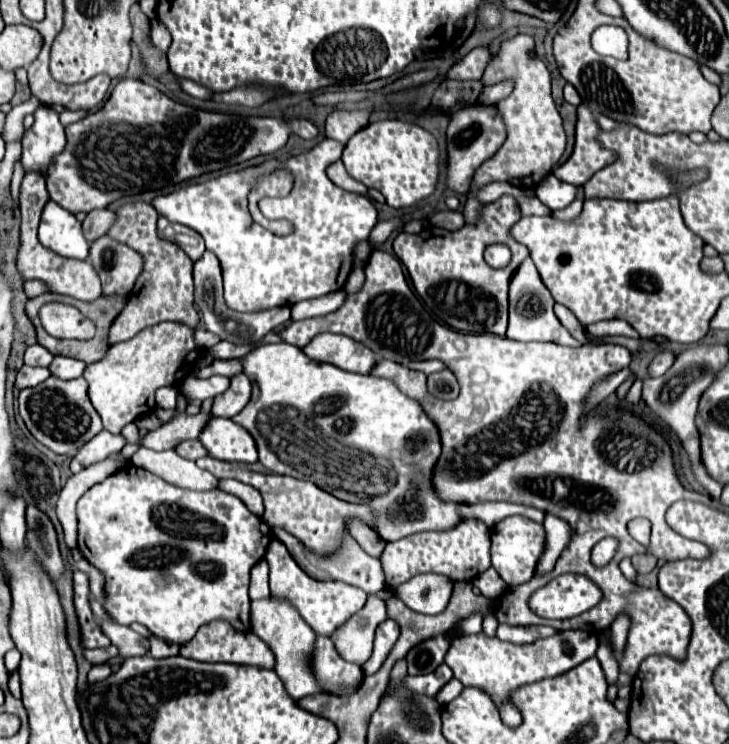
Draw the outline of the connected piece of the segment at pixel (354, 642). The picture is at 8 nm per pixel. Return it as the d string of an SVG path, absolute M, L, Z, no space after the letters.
M371 595L365 603L365 607L335 633L333 643L339 651L339 655L349 661L363 665L371 657L373 649L373 637L379 623L387 619L387 605L377 595Z

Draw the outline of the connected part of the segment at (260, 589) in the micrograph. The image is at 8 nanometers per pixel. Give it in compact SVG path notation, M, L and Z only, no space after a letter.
M259 561L251 569L251 585L249 585L249 597L255 599L267 599L269 597L269 567L267 561Z

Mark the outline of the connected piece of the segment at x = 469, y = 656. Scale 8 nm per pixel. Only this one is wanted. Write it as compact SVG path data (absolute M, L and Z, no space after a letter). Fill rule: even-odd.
M559 631L555 637L549 637L547 641L535 641L531 645L511 645L499 641L497 637L489 639L479 633L460 635L452 639L444 662L451 667L455 679L459 679L465 687L475 687L491 695L491 699L499 707L503 723L509 727L517 727L523 719L519 709L511 703L511 695L519 687L563 675L565 671L571 671L583 661L595 657L595 651L597 637L587 631Z

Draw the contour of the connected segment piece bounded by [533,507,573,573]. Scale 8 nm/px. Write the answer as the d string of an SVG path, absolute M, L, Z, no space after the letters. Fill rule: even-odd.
M533 507L533 521L543 521L545 533L547 533L547 553L543 555L543 561L539 563L539 573L547 573L553 569L555 561L559 559L559 555L563 553L563 549L569 545L573 529L567 521L563 521L561 517L553 515L553 513L543 513L541 509ZM545 517L545 521L543 521Z

